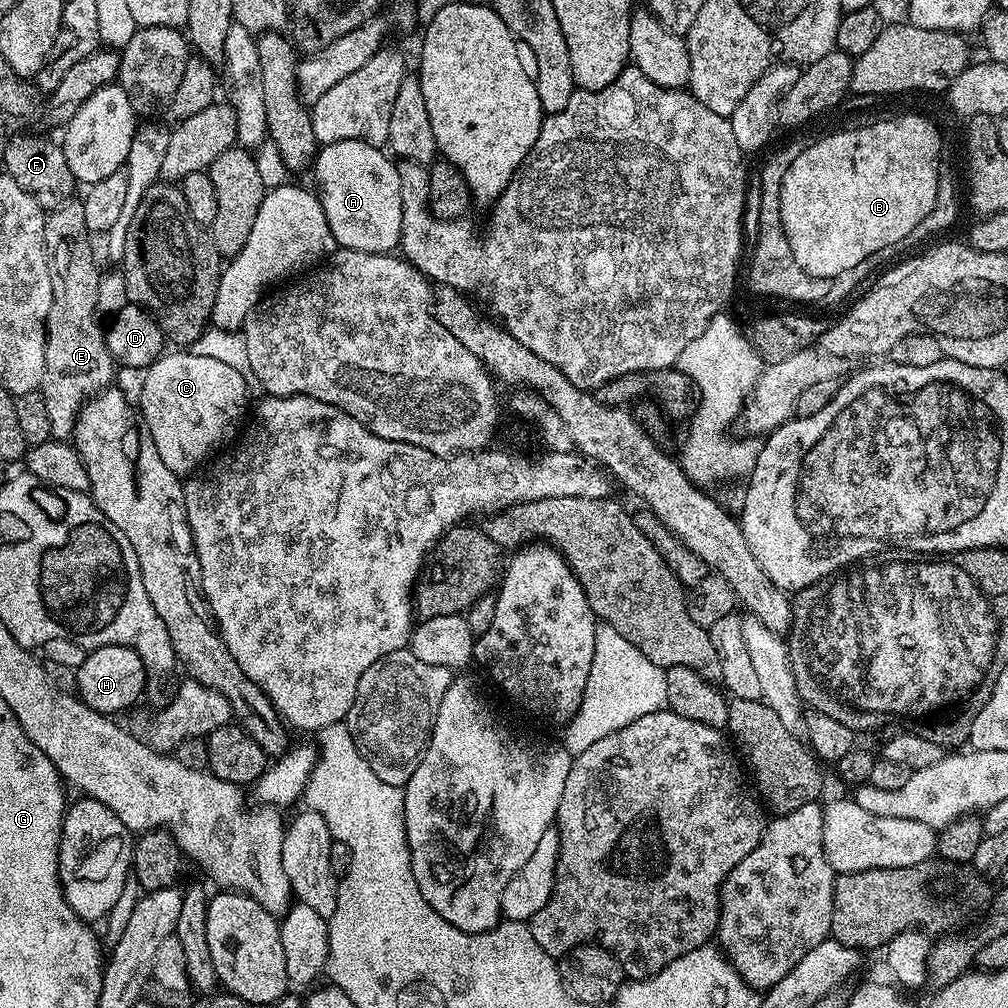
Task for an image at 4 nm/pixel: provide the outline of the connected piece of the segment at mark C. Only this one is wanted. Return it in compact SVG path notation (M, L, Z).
M191 350L165 351L147 371L138 403L140 414L154 438L154 446L158 446L162 462L177 476L187 477L237 439L238 429L249 411L249 381L224 362L199 357Z

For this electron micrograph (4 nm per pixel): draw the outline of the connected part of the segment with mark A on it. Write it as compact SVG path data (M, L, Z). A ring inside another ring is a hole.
M347 140L325 144L317 151L314 173L320 183L318 195L339 247L391 253L399 249L402 234L402 186L398 167L380 148L368 152L365 144L365 140Z

